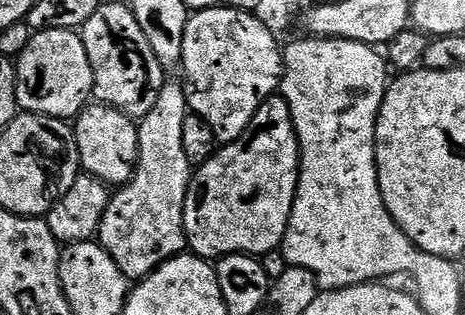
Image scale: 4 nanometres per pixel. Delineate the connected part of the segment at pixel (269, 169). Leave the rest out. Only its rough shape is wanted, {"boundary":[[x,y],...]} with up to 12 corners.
{"boundary":[[272,95],[192,172],[185,242],[201,259],[285,240],[301,172]]}

